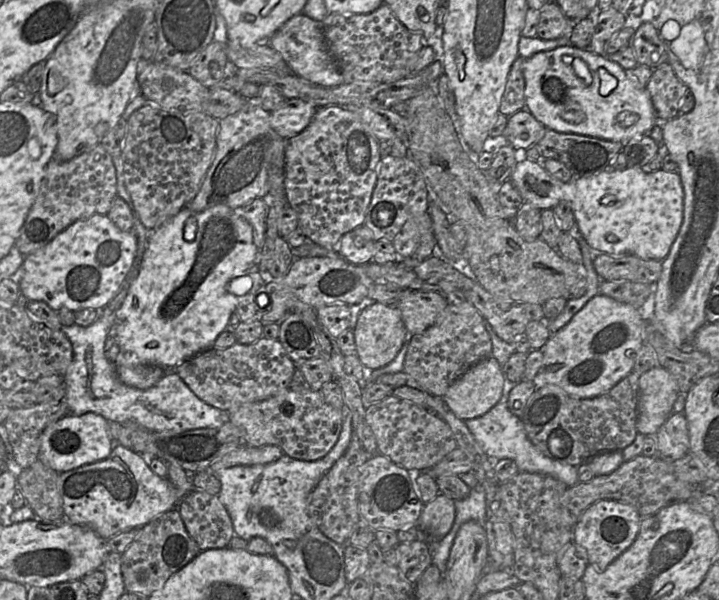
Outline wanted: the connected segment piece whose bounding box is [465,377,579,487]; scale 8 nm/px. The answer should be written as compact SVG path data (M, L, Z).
M505 377L503 393L499 402L486 414L465 420L467 428L492 460L511 459L516 463L519 472L545 474L562 481L568 487L576 485L579 483L577 467L555 461L540 452L527 437L521 418L509 410L508 399L515 385Z

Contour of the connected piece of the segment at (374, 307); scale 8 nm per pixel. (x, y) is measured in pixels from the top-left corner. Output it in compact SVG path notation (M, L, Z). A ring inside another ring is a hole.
M369 300L360 304L364 304L364 308L353 330L356 355L364 367L370 370L380 369L395 359L406 341L408 332L397 307Z

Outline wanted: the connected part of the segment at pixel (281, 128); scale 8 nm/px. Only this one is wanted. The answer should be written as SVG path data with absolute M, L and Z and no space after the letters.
M298 98L287 99L285 105L270 113L270 125L282 138L289 140L311 122L317 108Z

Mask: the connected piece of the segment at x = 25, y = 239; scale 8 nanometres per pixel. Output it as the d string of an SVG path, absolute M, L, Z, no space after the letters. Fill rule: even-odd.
M101 144L68 161L52 158L44 173L38 195L15 243L22 255L47 245L74 222L95 214L107 215L117 197L116 171L112 157Z

